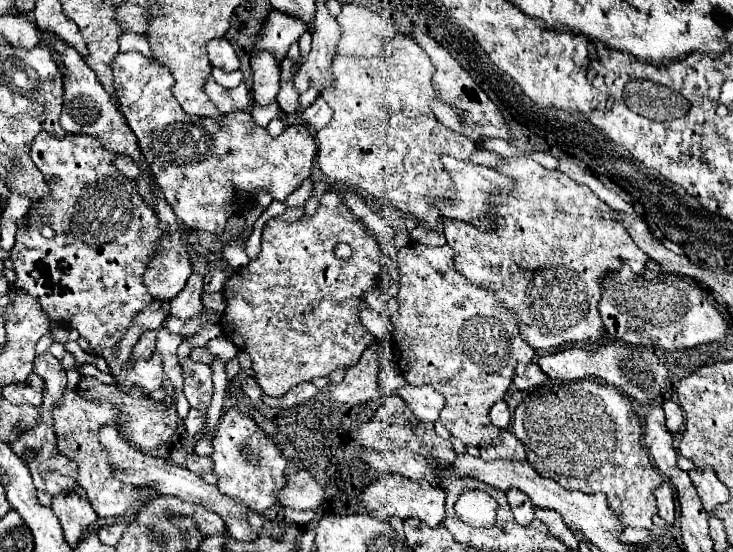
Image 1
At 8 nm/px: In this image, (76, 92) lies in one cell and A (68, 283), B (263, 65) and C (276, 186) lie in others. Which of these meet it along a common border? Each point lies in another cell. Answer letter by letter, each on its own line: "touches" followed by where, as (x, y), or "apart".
A: touches (95, 139)
B: apart
C: touches (129, 127)

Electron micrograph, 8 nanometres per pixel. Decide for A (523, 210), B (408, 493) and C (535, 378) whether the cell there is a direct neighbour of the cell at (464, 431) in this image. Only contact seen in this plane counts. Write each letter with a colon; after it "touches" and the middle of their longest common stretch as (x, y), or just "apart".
A: touches (462, 272)
B: apart
C: touches (515, 368)

